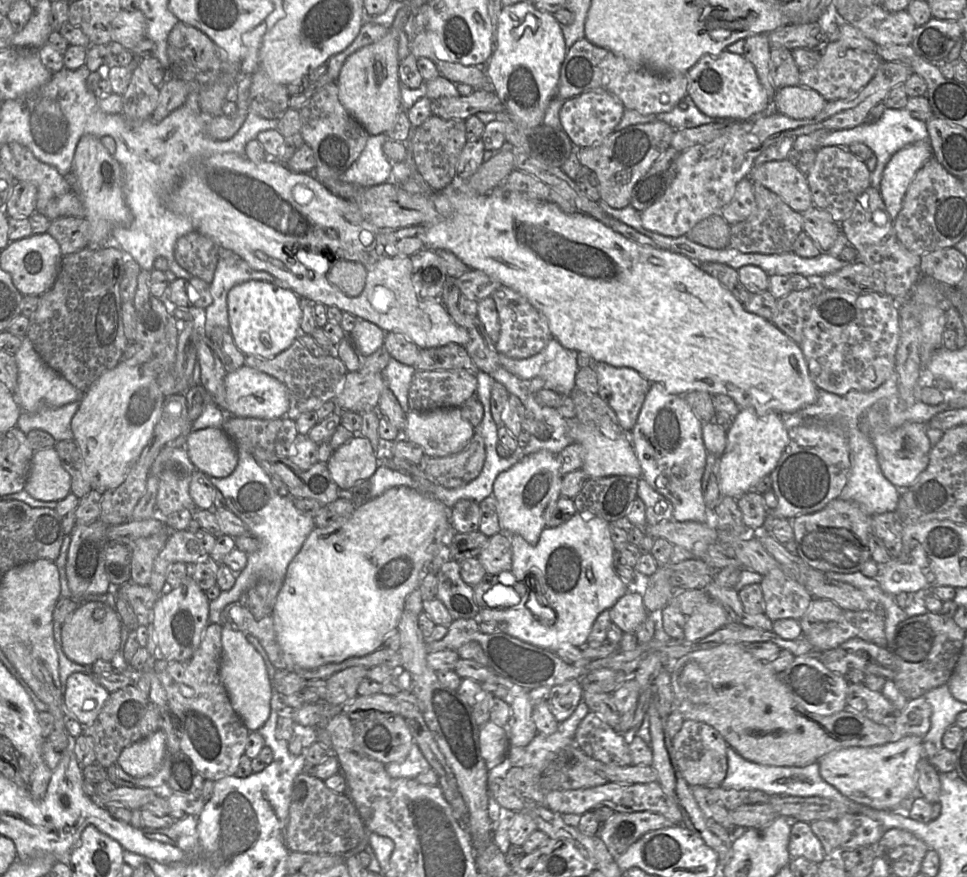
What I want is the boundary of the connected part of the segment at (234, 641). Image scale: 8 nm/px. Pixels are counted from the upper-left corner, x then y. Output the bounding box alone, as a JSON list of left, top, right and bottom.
[220,624,272,731]

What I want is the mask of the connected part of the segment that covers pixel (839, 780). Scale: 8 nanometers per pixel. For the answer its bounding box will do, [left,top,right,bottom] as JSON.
[817,736,924,813]

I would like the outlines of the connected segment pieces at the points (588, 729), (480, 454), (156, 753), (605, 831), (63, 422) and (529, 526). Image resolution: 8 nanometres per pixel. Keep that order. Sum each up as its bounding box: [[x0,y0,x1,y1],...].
[[574,711,632,764],[379,432,486,488],[117,730,167,778],[599,812,674,857],[16,401,79,442],[493,451,563,544]]

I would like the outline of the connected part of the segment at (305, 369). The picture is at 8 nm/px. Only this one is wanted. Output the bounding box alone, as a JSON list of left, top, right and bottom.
[244,339,348,420]

